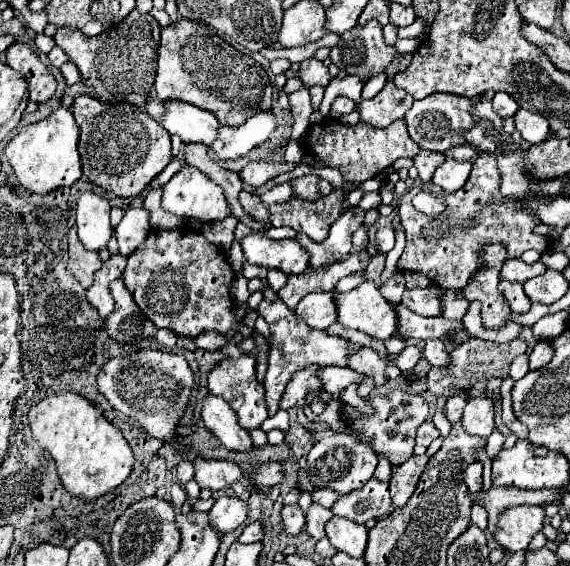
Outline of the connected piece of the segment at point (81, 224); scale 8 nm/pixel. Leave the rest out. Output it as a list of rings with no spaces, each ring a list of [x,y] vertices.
[[[83,192],[77,198],[77,230],[87,250],[99,252],[107,246],[113,230],[109,224],[109,210],[107,198],[97,192]]]

